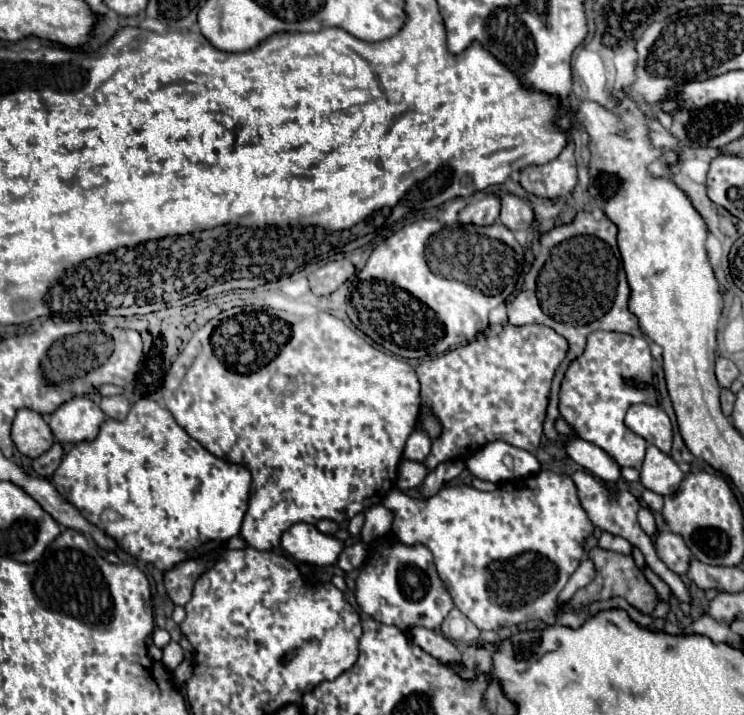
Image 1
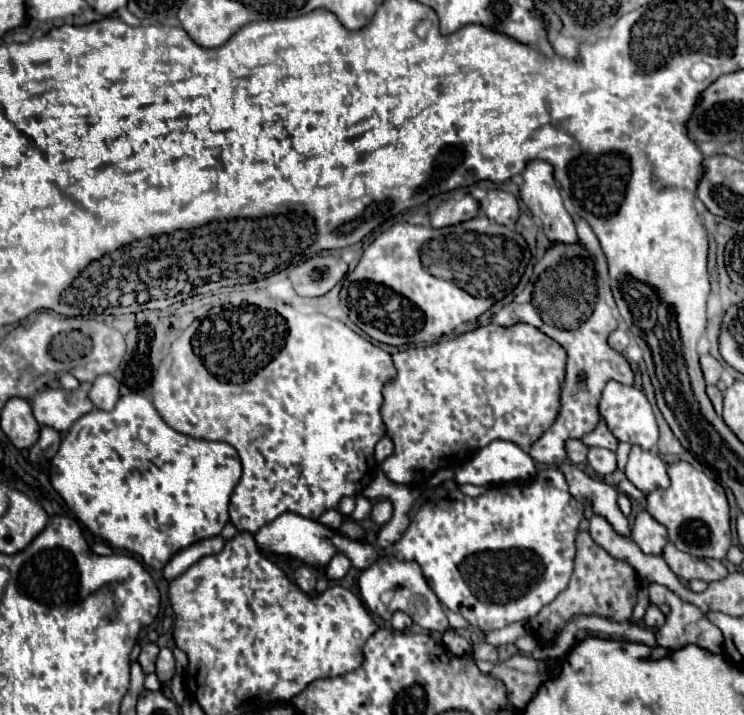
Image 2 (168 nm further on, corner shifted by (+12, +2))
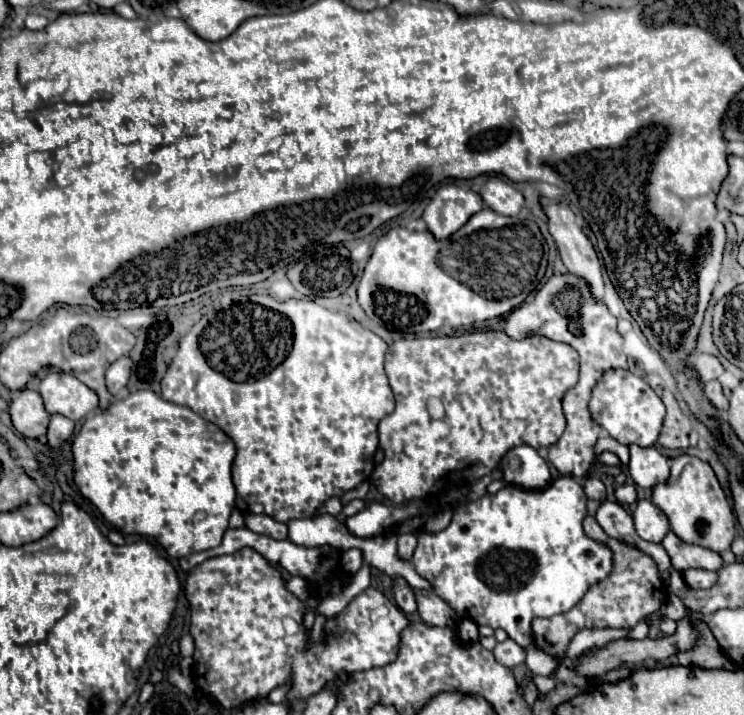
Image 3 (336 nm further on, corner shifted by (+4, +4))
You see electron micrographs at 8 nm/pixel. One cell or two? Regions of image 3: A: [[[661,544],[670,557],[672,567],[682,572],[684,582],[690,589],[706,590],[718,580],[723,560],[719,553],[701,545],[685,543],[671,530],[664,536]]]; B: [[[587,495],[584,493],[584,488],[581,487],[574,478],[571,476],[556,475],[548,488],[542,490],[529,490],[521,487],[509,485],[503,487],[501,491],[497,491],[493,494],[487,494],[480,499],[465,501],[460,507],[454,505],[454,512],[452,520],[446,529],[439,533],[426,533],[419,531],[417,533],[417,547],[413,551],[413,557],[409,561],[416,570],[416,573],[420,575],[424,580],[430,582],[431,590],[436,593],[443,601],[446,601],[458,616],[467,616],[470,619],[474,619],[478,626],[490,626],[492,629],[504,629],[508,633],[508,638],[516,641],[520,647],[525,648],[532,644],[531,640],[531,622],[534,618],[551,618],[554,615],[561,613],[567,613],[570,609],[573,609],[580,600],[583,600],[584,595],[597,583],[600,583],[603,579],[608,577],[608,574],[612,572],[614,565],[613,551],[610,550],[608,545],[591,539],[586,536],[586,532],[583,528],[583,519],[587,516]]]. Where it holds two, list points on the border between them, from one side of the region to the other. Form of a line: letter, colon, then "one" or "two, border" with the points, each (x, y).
A: two, border (680, 571), (691, 567), (717, 571)
B: one

